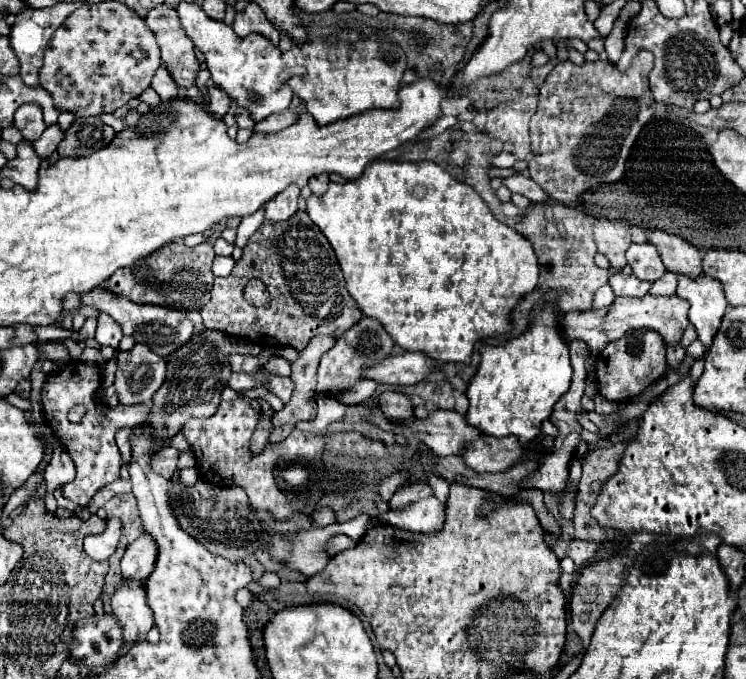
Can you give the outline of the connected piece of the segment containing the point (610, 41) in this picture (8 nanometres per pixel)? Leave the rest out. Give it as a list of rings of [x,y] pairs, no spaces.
[[[616,19],[612,33],[610,33],[608,39],[604,41],[608,59],[610,59],[612,63],[618,63],[618,59],[620,59],[620,55],[622,55],[622,51],[624,51],[624,31],[626,31],[626,25]]]

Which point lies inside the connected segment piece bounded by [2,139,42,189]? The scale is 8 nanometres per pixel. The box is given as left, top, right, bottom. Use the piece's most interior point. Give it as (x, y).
(22, 169)

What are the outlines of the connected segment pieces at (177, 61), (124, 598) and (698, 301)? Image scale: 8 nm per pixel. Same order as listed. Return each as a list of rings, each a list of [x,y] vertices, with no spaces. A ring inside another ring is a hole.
[[[162,3],[148,11],[146,25],[158,39],[162,51],[162,63],[172,75],[178,87],[192,87],[200,63],[194,55],[194,43],[190,43],[186,31],[182,31],[176,9]]]
[[[124,581],[116,589],[112,597],[112,611],[118,615],[118,623],[122,623],[126,647],[146,641],[148,631],[154,627],[154,615],[146,603],[146,591],[140,581]]]
[[[706,273],[690,279],[686,275],[678,275],[678,297],[690,303],[690,323],[698,331],[698,339],[710,347],[714,333],[720,327],[722,315],[728,307],[722,291],[722,283],[718,279],[708,279]]]

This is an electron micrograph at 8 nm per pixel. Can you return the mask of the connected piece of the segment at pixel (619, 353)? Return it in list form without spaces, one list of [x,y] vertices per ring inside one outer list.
[[[630,329],[622,339],[612,341],[598,357],[596,381],[600,393],[610,401],[624,401],[642,393],[650,383],[660,379],[666,371],[666,343],[658,331]]]

